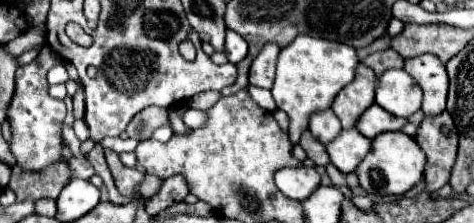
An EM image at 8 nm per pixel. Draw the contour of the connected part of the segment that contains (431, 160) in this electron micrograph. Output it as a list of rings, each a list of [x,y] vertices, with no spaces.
[[[444,111],[436,117],[424,117],[416,141],[426,153],[426,167],[424,167],[426,193],[434,193],[444,183],[448,183],[450,169],[456,159],[458,133],[450,113]]]

